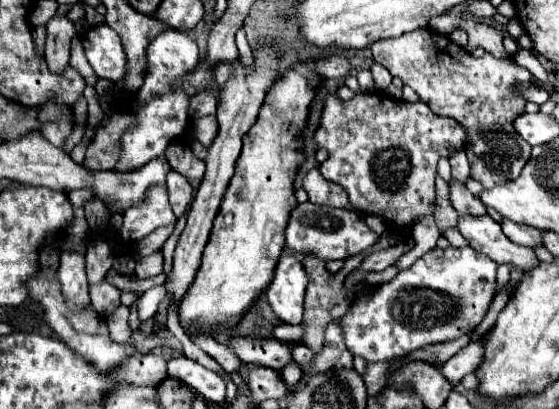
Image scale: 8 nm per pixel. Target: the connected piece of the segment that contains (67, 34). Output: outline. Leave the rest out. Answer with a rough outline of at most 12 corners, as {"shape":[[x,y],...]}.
{"shape":[[65,16],[47,22],[45,60],[61,72],[69,64],[73,22]]}

